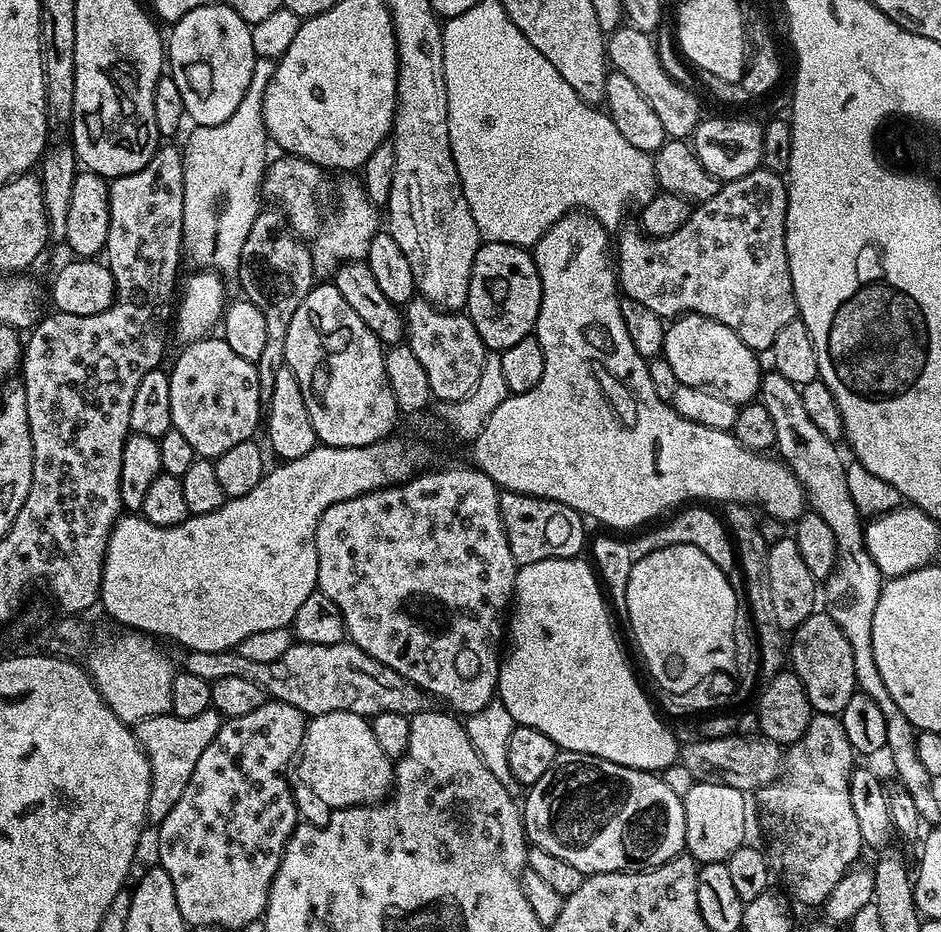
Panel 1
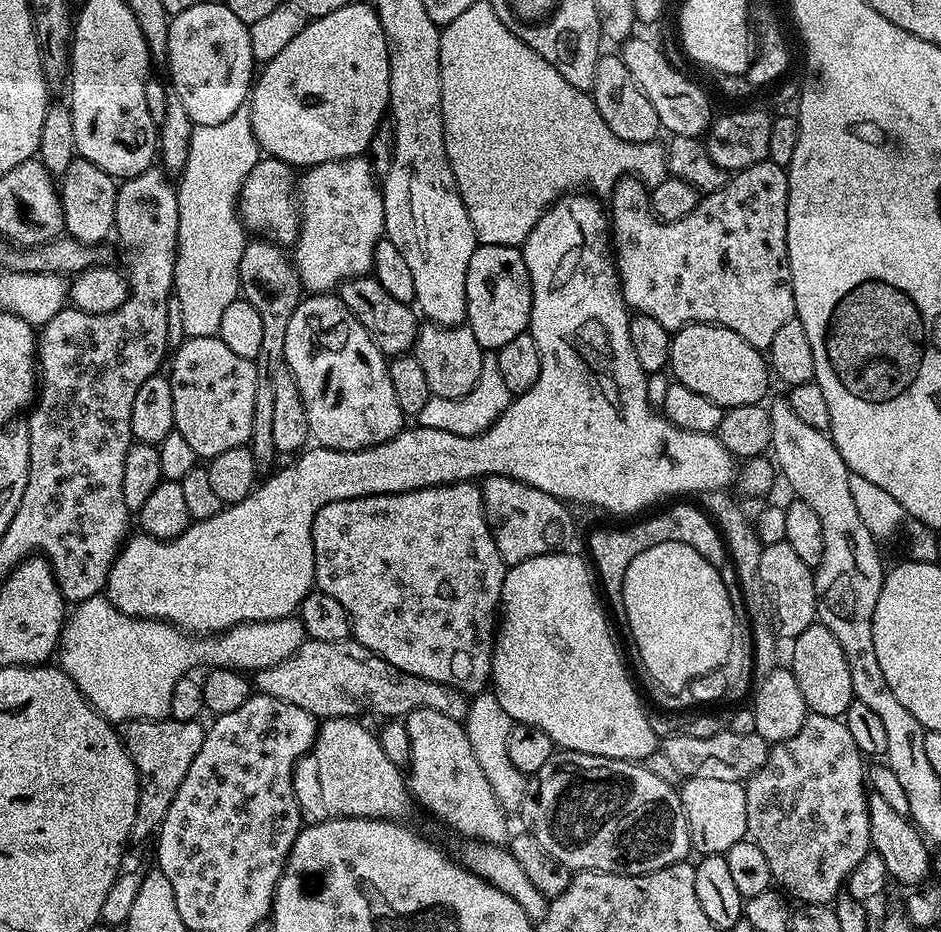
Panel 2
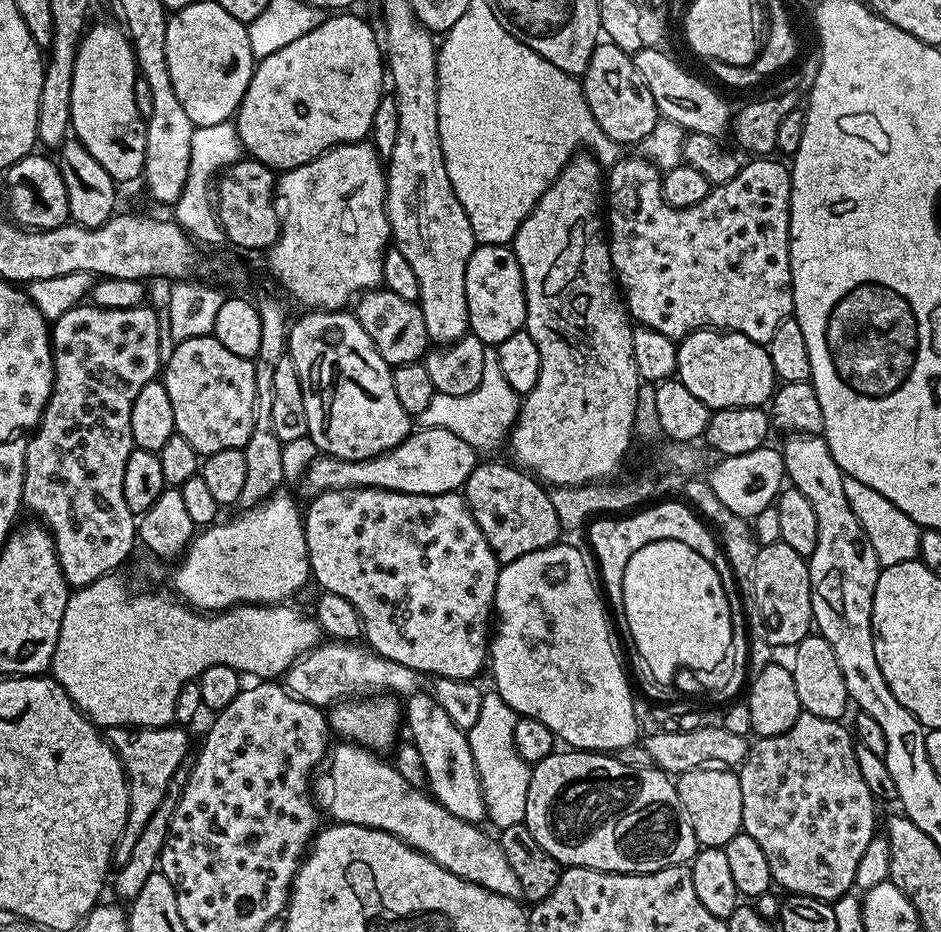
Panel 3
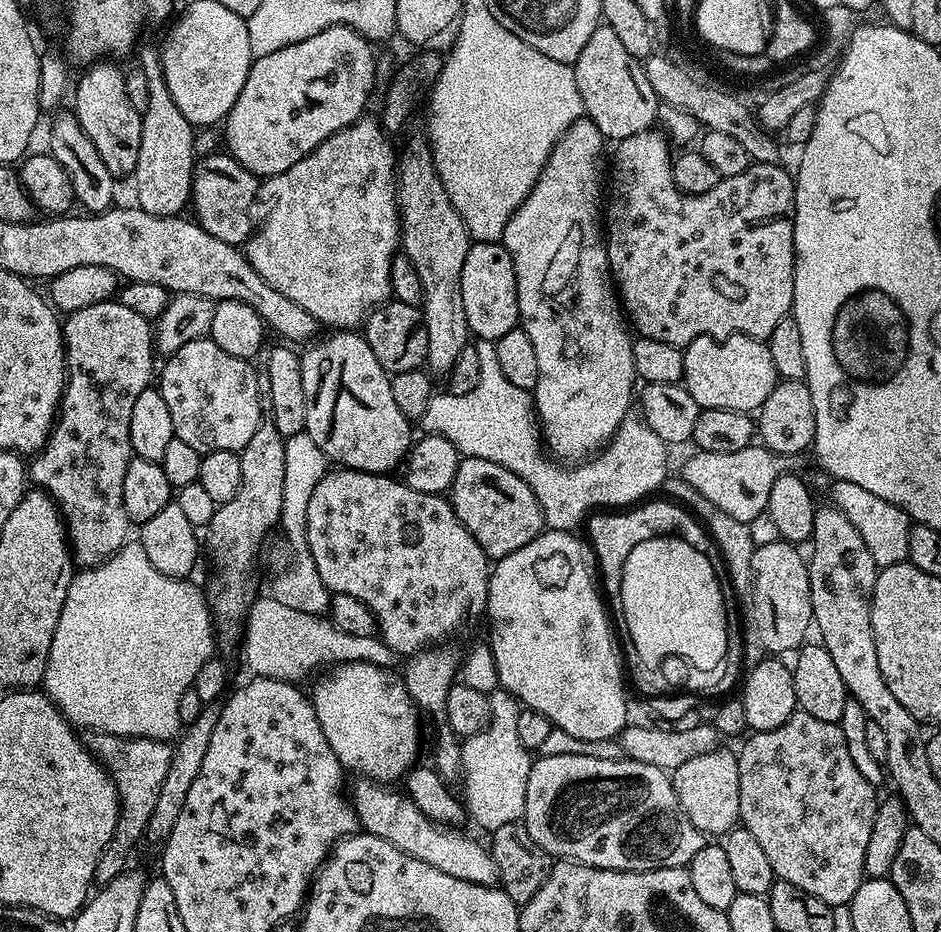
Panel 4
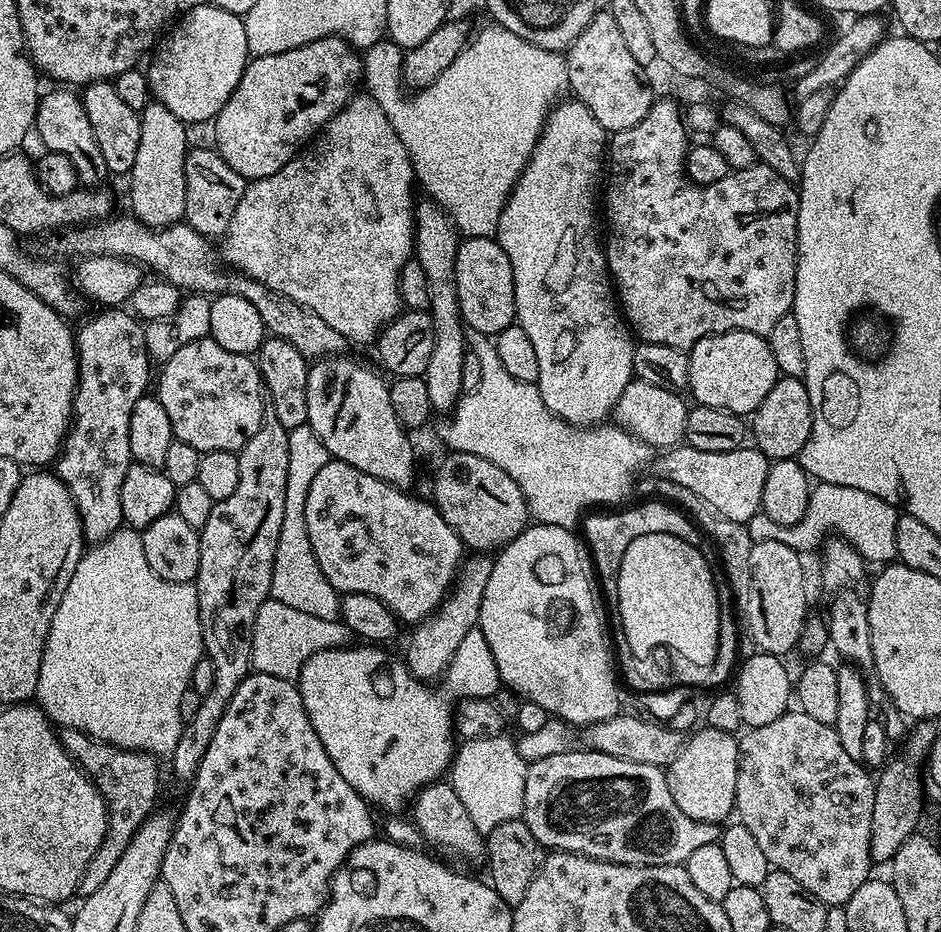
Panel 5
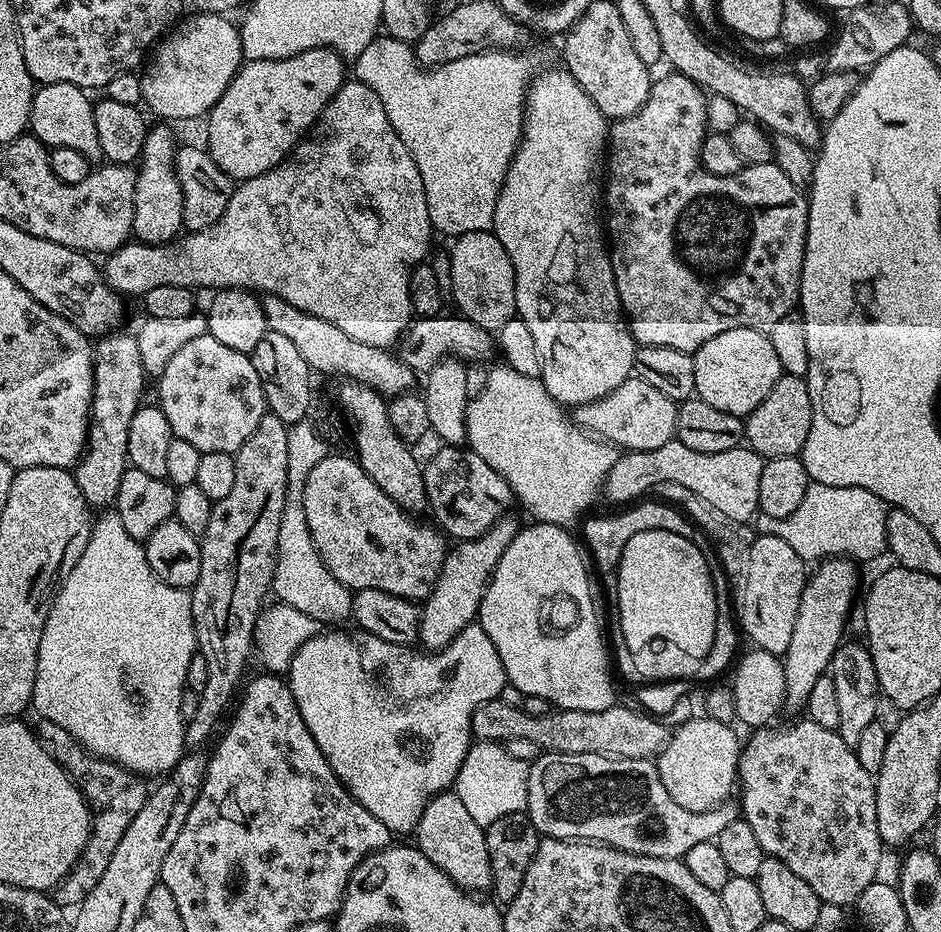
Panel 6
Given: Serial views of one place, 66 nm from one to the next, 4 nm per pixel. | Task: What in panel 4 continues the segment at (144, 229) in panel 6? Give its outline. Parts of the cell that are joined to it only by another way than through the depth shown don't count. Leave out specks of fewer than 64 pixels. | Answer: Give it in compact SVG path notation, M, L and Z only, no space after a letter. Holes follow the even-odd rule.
M139 49L139 67L144 69L146 82L150 86L150 99L146 110L140 116L142 138L136 148L136 200L135 203L146 214L155 216L178 216L189 207L192 199L192 176L196 173L197 133L194 126L174 106L174 98L170 98L170 90L166 86L164 71L160 69L160 52L157 49Z

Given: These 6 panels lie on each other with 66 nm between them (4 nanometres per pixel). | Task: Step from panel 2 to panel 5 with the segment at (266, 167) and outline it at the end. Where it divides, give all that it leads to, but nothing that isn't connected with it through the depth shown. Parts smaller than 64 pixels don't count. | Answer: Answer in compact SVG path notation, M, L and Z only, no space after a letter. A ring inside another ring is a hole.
M212 146L208 148L189 147L184 173L188 183L187 224L203 236L223 237L225 230L230 226L230 220L234 218L234 210L238 210L238 202L242 202L242 194L246 187L242 174L230 170L230 166L226 166L220 153Z

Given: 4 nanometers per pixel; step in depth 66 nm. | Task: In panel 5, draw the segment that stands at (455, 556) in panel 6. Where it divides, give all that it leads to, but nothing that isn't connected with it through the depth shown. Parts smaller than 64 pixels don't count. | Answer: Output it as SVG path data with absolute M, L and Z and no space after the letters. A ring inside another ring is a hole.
M472 554L461 563L455 581L440 607L411 629L412 641L408 644L406 663L408 669L425 682L436 682L448 671L450 662L462 646L462 638L480 622L482 594L486 594L486 582L490 582L493 557L488 554Z

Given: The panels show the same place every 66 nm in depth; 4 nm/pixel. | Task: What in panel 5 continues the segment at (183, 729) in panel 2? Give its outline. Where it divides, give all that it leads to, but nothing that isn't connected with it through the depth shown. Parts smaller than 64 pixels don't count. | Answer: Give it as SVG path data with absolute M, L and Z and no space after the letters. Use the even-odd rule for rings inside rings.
M60 728L58 735L70 758L95 783L108 807L108 829L102 838L102 846L98 846L94 858L90 858L90 866L86 866L86 874L82 874L78 889L79 895L86 897L94 894L94 890L98 890L98 886L106 882L108 875L114 871L118 858L126 854L126 846L130 846L130 838L134 838L138 826L142 826L144 819L152 815L157 807L160 768L156 765L159 763L155 756L149 756L146 752L127 752L125 748L87 736L77 728Z

